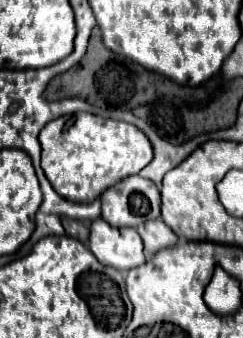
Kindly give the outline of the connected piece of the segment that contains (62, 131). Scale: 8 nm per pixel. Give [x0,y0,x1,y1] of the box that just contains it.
[40,112,152,202]

